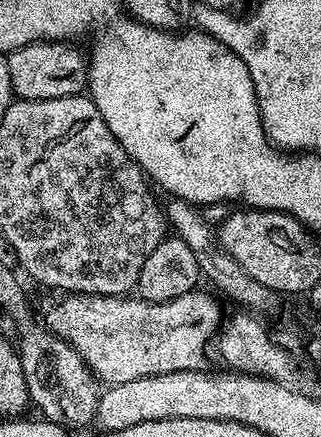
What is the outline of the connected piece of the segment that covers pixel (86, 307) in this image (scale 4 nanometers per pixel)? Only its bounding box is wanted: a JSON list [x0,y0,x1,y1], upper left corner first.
[44,291,222,386]

